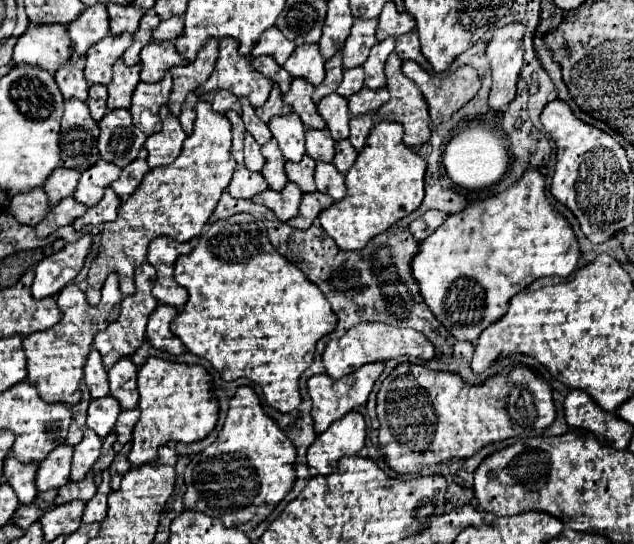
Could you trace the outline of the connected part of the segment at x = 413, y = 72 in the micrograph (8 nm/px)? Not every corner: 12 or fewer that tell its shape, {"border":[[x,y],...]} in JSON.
{"border":[[407,60],[403,74],[417,84],[433,124],[447,122],[481,88],[475,68],[427,74]]}

